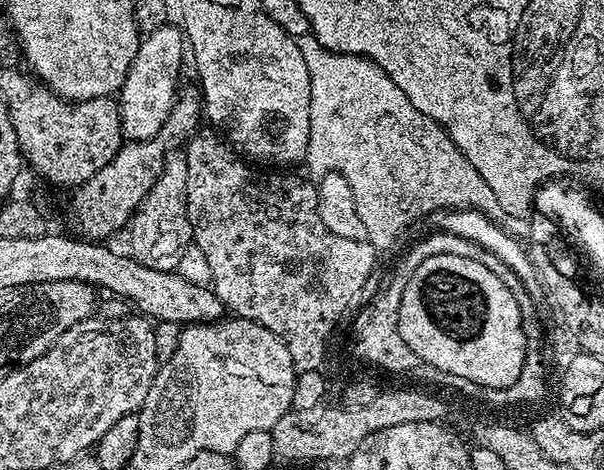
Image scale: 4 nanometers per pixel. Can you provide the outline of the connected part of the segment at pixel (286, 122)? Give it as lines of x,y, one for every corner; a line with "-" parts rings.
274,23
270,37
276,42
276,54
205,52
190,56
200,77
198,87
207,121
217,122
243,157
272,168
303,163
310,140
310,72
306,72
299,41
288,34
287,29

